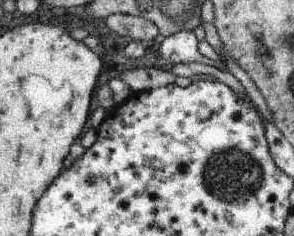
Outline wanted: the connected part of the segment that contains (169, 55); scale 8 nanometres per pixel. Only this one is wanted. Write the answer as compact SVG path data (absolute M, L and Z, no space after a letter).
M179 31L174 35L166 36L154 50L160 57L173 64L193 62L214 64L212 60L200 53L198 42L193 31Z

